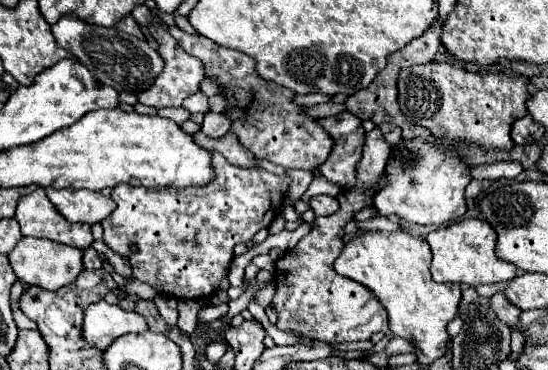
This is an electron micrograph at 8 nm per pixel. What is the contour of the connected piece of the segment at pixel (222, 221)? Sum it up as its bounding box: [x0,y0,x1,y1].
[102,152,290,298]

